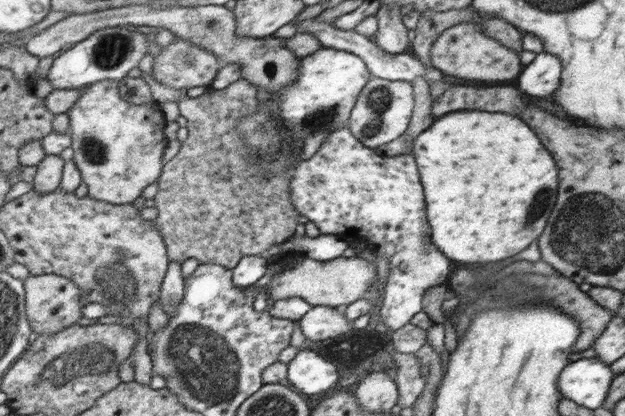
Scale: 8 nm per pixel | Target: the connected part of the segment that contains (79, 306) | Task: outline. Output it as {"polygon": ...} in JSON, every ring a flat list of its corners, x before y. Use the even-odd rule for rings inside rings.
{"polygon":[[29,275,25,280,25,285,27,317,30,318,35,333,39,335,57,333,63,328,77,324,77,321,83,316,83,308,89,303,79,285,64,276]]}

